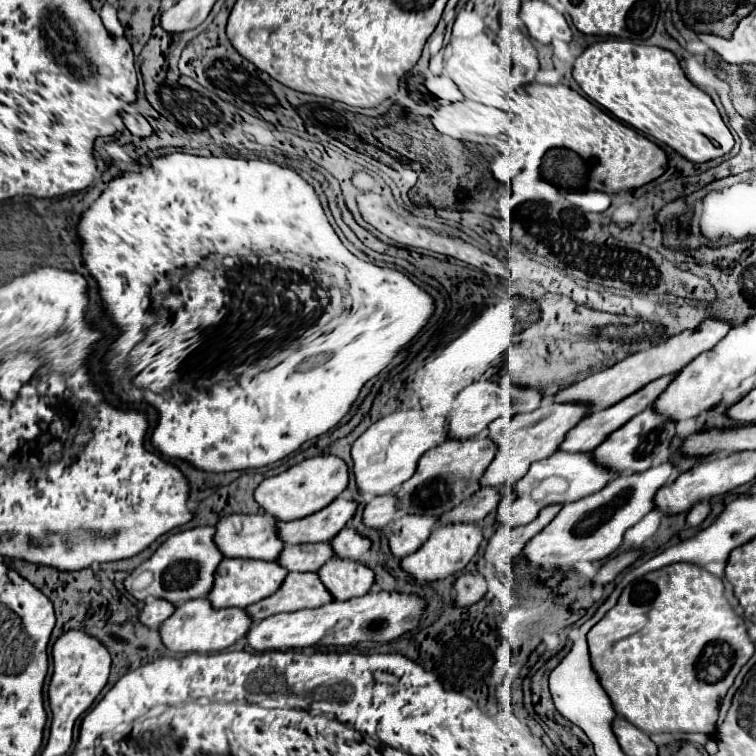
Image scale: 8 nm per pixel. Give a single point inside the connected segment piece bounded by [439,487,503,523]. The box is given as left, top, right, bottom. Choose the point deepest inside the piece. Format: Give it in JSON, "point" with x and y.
{"point":[485,500]}

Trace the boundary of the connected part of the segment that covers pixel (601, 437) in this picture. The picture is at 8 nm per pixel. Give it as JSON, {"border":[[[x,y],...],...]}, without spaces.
{"border":[[[675,375],[661,377],[661,379],[657,379],[657,381],[649,383],[649,385],[645,385],[645,387],[639,389],[637,393],[625,397],[623,401],[615,403],[613,407],[607,407],[607,409],[603,409],[603,411],[597,411],[597,413],[587,415],[585,419],[581,419],[581,421],[565,435],[565,441],[561,443],[561,451],[567,451],[567,453],[585,453],[585,451],[593,451],[593,449],[595,449],[599,443],[603,443],[613,431],[617,431],[621,425],[625,425],[631,417],[635,417],[635,415],[641,413],[643,409],[647,409],[647,407],[661,395],[661,391],[669,385],[669,381],[671,381],[673,377],[675,377]]]}

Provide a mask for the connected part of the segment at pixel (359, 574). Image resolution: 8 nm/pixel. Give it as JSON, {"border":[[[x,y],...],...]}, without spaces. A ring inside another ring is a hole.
{"border":[[[329,559],[317,575],[321,577],[321,583],[329,593],[333,593],[335,601],[347,601],[353,597],[361,597],[369,593],[375,575],[369,567],[365,567],[359,561],[349,559]]]}

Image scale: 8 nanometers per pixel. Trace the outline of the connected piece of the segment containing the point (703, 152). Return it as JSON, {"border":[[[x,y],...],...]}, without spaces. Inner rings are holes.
{"border":[[[617,39],[601,41],[587,47],[575,59],[573,79],[579,83],[579,87],[589,99],[605,107],[613,117],[631,125],[639,133],[655,137],[657,141],[669,145],[673,151],[677,151],[681,157],[685,157],[691,163],[705,163],[705,161],[723,157],[733,149],[733,135],[723,123],[719,109],[703,89],[699,89],[685,77],[677,57],[667,49],[645,47],[644,44],[617,41]]]}

